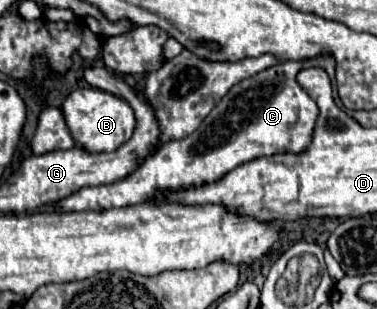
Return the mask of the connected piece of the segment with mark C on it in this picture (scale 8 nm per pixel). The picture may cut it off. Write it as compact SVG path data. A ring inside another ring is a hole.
M321 55L311 63L301 61L293 65L291 61L287 61L281 65L273 65L237 83L219 101L219 105L215 105L215 109L205 117L197 131L183 139L159 145L153 153L149 153L143 159L143 163L133 173L129 173L129 177L123 177L121 181L113 181L109 185L79 189L77 193L59 201L57 211L89 211L137 205L145 203L157 189L179 189L189 185L201 185L207 181L211 183L221 179L225 173L229 173L245 161L285 151L303 151L311 141L313 123L319 115L319 109L315 101L295 81L295 71L299 71L299 67L311 65L325 67L331 81L335 81L331 73L335 61L329 55Z

